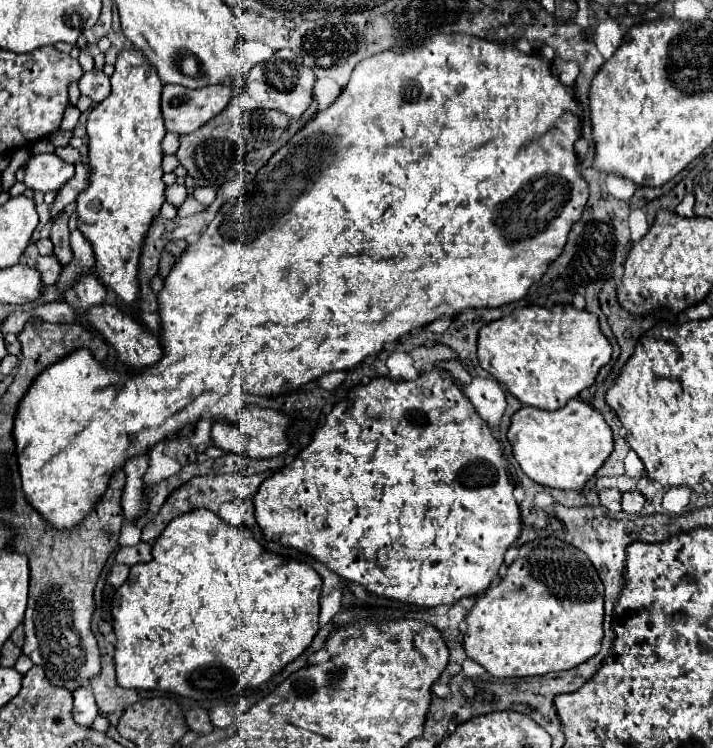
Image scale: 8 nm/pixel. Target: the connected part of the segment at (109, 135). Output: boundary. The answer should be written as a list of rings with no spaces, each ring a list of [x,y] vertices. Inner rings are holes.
[[[123,49],[117,55],[111,87],[111,95],[89,111],[91,183],[77,197],[77,213],[79,231],[91,241],[95,251],[95,273],[103,285],[117,293],[117,305],[127,313],[135,313],[131,303],[135,303],[139,293],[137,265],[143,237],[165,203],[165,185],[161,181],[161,139],[165,137],[161,117],[163,83],[139,49]]]

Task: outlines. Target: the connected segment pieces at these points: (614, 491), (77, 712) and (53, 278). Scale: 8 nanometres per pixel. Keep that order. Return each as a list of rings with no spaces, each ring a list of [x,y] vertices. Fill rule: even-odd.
[[[609,487],[609,489],[603,489],[599,493],[599,499],[601,499],[601,505],[611,509],[611,511],[621,511],[621,491],[617,487]]]
[[[83,687],[83,689],[77,689],[73,693],[73,719],[77,725],[81,727],[91,727],[95,717],[99,715],[99,707],[95,703],[95,697],[91,693],[89,687]]]
[[[39,255],[39,257],[35,257],[35,269],[39,271],[43,285],[53,285],[53,283],[57,283],[57,277],[59,277],[59,273],[61,273],[61,265],[59,265],[59,261],[55,259],[55,255],[49,255],[49,257]]]

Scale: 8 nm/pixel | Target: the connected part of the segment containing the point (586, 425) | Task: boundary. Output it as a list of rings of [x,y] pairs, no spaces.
[[[571,399],[557,411],[521,407],[511,417],[507,437],[523,473],[551,489],[581,489],[613,451],[611,427],[597,409],[579,399]]]

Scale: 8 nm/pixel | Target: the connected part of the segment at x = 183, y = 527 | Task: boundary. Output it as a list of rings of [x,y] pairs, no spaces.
[[[195,509],[191,513],[185,513],[183,517],[175,517],[167,529],[159,535],[159,539],[153,545],[153,559],[149,563],[133,565],[129,579],[117,589],[117,605],[113,607],[113,633],[117,637],[115,645],[115,669],[117,669],[117,683],[127,689],[141,689],[141,691],[163,691],[173,693],[181,697],[189,697],[195,701],[229,701],[229,697],[237,695],[237,683],[241,689],[253,689],[277,673],[283,671],[283,667],[291,661],[295,661],[313,641],[313,637],[319,631],[317,619],[319,619],[319,597],[321,597],[321,577],[317,571],[301,563],[297,559],[287,559],[275,553],[265,551],[255,539],[253,533],[243,527],[231,527],[219,515],[207,511],[207,509]]]

